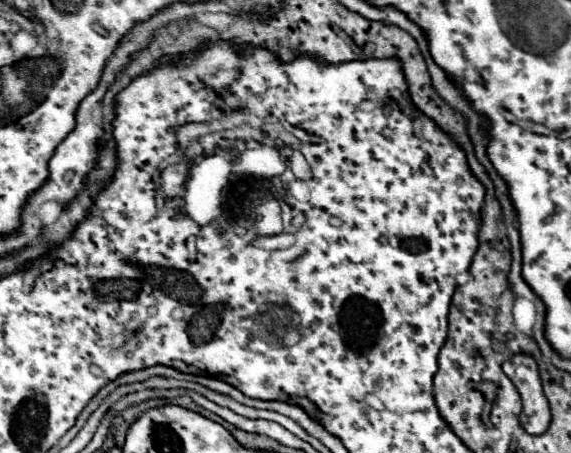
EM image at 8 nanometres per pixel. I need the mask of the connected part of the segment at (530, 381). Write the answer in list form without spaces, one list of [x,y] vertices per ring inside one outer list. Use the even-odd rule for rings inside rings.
[[[513,355],[501,367],[523,397],[523,411],[519,415],[521,427],[533,435],[545,433],[551,423],[551,413],[549,413],[549,403],[541,389],[539,371],[533,357]]]

